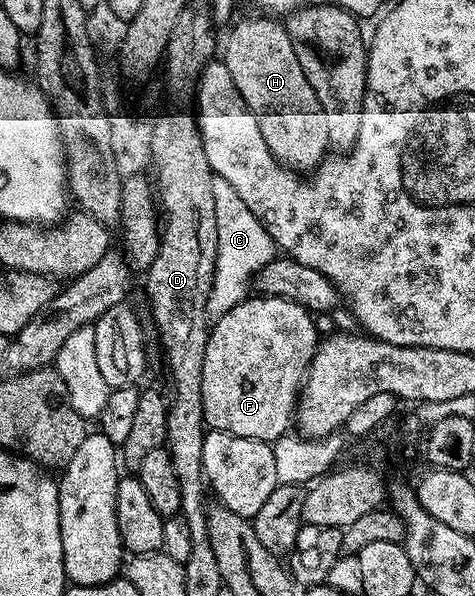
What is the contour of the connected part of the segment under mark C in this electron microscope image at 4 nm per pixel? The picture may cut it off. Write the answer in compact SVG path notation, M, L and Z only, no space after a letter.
M220 177L213 180L211 212L217 219L217 259L215 281L207 296L207 313L217 319L248 296L249 280L258 274L261 267L275 260L277 246L269 231L265 231L265 227L257 219L257 215L253 215L253 211L245 207L241 195L237 195L237 191L233 191L233 187L229 187L229 183L225 183L225 179Z

